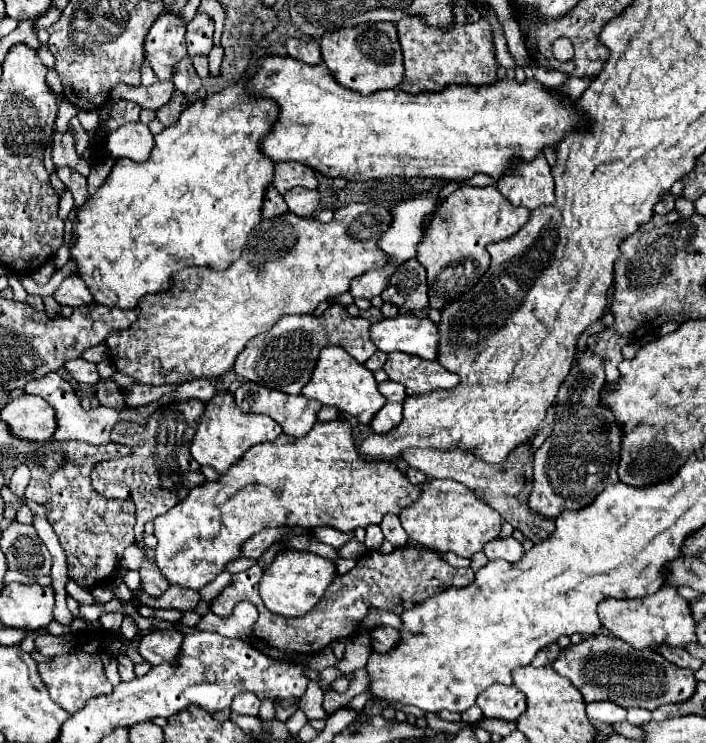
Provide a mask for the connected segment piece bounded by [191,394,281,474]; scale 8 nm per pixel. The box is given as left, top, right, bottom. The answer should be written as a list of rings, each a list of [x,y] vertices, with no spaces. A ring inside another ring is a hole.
[[[215,394],[205,404],[205,412],[201,416],[199,428],[191,442],[191,456],[201,466],[207,464],[221,474],[229,470],[229,466],[233,466],[233,462],[237,462],[237,458],[241,458],[253,444],[275,440],[279,434],[281,434],[281,428],[271,418],[265,418],[261,414],[241,412],[239,406],[235,404],[233,394]]]

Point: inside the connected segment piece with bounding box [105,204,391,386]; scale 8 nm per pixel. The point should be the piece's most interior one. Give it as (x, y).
(195, 329)

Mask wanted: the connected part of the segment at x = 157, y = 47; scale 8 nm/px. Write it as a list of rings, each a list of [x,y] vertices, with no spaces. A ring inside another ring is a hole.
[[[163,10],[155,24],[151,26],[147,40],[145,40],[145,58],[151,62],[153,72],[159,76],[159,80],[171,80],[173,78],[173,66],[185,58],[185,20],[181,14],[173,14]]]

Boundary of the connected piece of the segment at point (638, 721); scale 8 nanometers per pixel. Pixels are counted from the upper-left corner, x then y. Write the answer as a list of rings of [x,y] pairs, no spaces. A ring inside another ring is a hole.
[[[629,708],[627,712],[629,712],[629,714],[627,714],[627,720],[629,720],[631,724],[635,724],[635,726],[641,726],[641,724],[645,724],[645,722],[651,720],[651,712],[649,712],[649,710]]]

